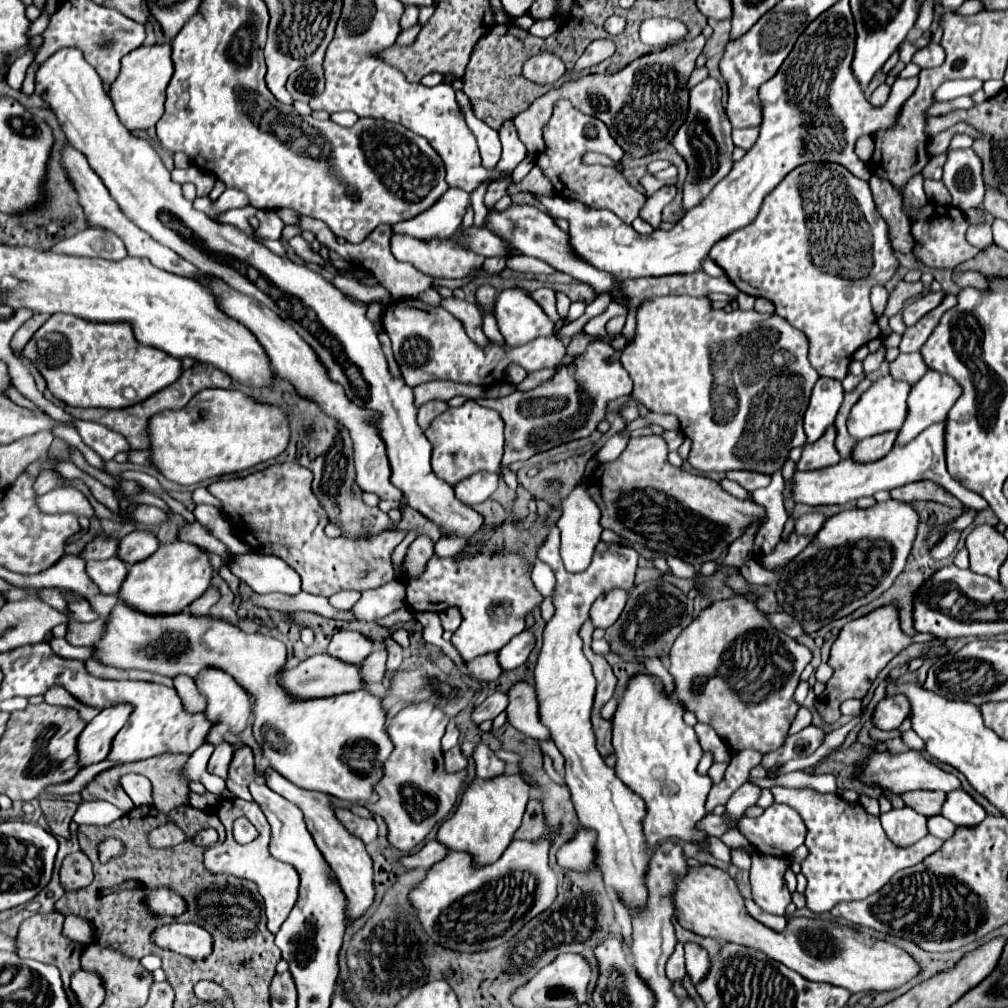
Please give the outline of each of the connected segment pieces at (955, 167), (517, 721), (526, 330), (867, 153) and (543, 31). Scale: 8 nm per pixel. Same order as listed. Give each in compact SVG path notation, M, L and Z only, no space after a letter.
M973 148L949 150L949 158L943 170L943 182L953 196L953 206L957 206L959 210L967 212L981 206L985 196L983 166Z
M519 682L509 690L507 696L509 696L509 706L505 712L509 716L509 724L519 732L523 732L525 736L547 740L549 730L539 722L535 688L527 682Z
M525 288L503 290L495 304L495 318L509 346L523 346L533 338L553 334L553 322Z
M861 136L861 138L857 140L855 152L857 152L857 156L859 156L863 162L869 162L869 158L871 158L871 154L873 154L873 138L871 138L871 136Z
M547 18L547 20L537 20L537 22L531 26L531 30L529 30L529 32L531 32L533 36L547 38L547 36L551 36L557 28L559 28L557 20L555 20L555 18Z

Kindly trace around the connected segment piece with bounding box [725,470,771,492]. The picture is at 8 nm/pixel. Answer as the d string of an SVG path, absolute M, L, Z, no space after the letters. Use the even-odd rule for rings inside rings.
M727 472L725 478L729 480L735 480L737 484L741 484L747 492L753 492L757 488L763 488L763 486L769 486L771 478L767 478L767 474L749 474L749 472Z

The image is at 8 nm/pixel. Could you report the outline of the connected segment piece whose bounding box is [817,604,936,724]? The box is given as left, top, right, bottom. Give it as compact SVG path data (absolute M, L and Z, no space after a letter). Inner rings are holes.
M887 604L879 610L873 610L871 614L853 620L849 624L845 624L845 628L839 632L837 640L831 646L831 656L827 660L827 664L833 668L833 676L827 682L825 688L825 696L819 696L819 706L817 712L821 716L821 720L825 724L835 724L841 718L839 712L839 704L849 700L849 698L865 698L865 694L869 692L873 680L877 678L877 674L901 652L905 650L909 644L913 642L931 642L936 640L935 636L927 633L918 633L915 636L907 636L903 634L903 630L899 628L899 618L897 618L897 608L893 604Z

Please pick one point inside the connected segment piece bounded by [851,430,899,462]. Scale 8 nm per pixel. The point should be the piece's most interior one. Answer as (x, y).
(876, 447)

